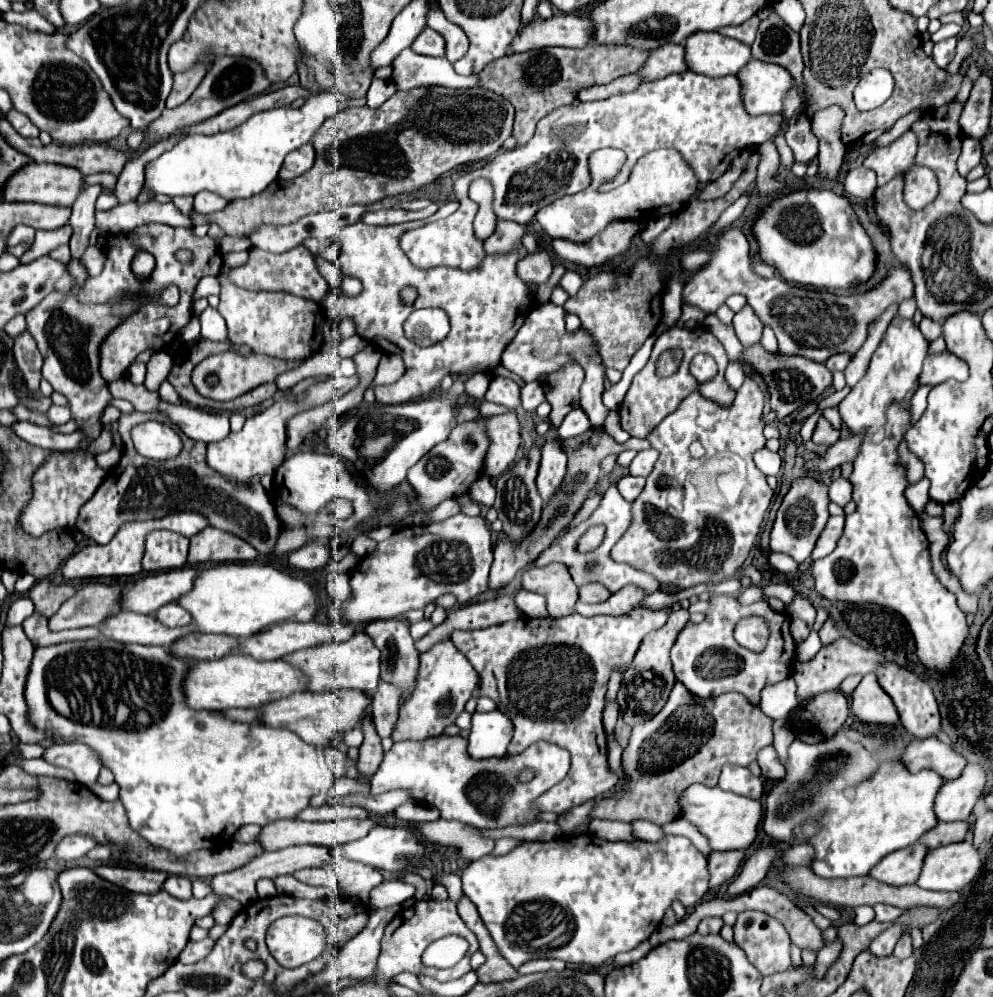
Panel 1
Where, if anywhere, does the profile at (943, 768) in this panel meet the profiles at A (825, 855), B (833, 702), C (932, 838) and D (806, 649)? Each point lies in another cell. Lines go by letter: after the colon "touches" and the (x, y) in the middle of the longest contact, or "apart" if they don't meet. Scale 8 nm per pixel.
A: touches (920, 769)
B: apart
C: apart
D: apart

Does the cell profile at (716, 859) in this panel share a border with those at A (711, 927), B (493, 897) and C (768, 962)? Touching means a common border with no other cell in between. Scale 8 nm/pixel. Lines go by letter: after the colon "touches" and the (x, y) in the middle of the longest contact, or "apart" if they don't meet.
A: apart
B: touches (709, 874)
C: apart

